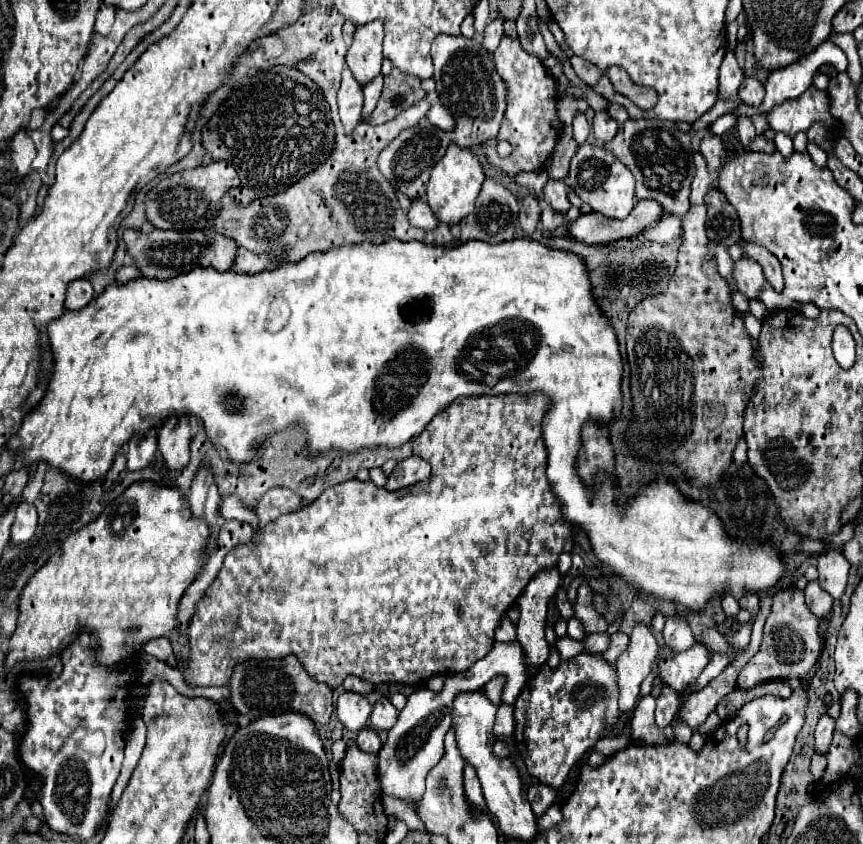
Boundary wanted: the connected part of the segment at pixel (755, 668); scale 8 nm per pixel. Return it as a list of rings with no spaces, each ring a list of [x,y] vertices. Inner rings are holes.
[[[779,590],[773,596],[773,608],[765,622],[763,630],[763,642],[759,652],[747,662],[743,672],[737,678],[739,688],[753,688],[757,684],[769,682],[769,680],[789,680],[799,678],[807,680],[809,672],[819,660],[821,654],[821,638],[819,638],[819,618],[811,614],[811,610],[805,604],[801,590]]]

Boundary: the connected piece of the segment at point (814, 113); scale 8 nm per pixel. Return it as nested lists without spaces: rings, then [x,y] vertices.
[[[811,86],[799,98],[787,100],[767,112],[767,122],[775,132],[783,132],[793,138],[797,132],[807,132],[813,122],[833,126],[837,120],[829,114],[827,92]]]

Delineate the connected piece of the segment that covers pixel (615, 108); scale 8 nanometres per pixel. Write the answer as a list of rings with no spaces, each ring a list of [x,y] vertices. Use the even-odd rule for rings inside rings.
[[[609,102],[609,104],[607,104],[607,112],[609,112],[619,124],[623,124],[623,122],[629,118],[627,110],[625,110],[621,104],[617,104],[617,102]]]

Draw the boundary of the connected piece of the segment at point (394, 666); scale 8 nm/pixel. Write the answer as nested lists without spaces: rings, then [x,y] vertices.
[[[499,394],[499,396],[477,396],[477,398],[459,398],[455,400],[453,404],[449,404],[441,414],[437,414],[429,424],[427,428],[413,440],[413,454],[425,458],[433,472],[431,472],[431,478],[427,482],[419,482],[419,484],[413,484],[411,488],[401,488],[401,490],[395,490],[395,492],[389,492],[385,488],[379,488],[379,486],[367,486],[367,482],[359,482],[359,480],[347,480],[347,482],[341,482],[337,486],[331,486],[327,488],[315,502],[311,502],[309,506],[303,506],[303,510],[297,510],[295,514],[287,514],[283,518],[277,518],[275,522],[269,522],[267,526],[259,526],[255,530],[255,536],[245,542],[245,544],[239,544],[235,546],[227,556],[225,556],[225,562],[223,562],[223,568],[219,570],[215,582],[205,590],[203,598],[197,602],[197,610],[195,610],[195,616],[191,618],[191,624],[189,624],[189,630],[187,630],[187,638],[189,638],[189,656],[185,658],[185,664],[183,664],[183,682],[191,688],[197,688],[197,686],[227,686],[229,684],[229,678],[231,678],[231,670],[235,668],[235,664],[243,662],[243,660],[265,660],[265,658],[285,658],[289,654],[295,654],[303,666],[307,668],[307,672],[317,678],[319,682],[327,682],[331,688],[339,688],[343,684],[343,680],[347,676],[359,676],[363,680],[369,680],[371,684],[387,684],[387,682],[393,682],[393,684],[419,684],[419,682],[425,682],[429,680],[431,676],[437,676],[437,674],[459,674],[459,672],[465,672],[469,670],[479,658],[483,658],[491,646],[495,644],[495,628],[499,626],[501,618],[511,610],[511,606],[515,604],[515,600],[521,596],[521,592],[525,590],[525,586],[529,584],[529,580],[541,572],[541,570],[547,570],[547,568],[555,568],[557,566],[557,560],[559,560],[559,554],[561,552],[571,552],[575,540],[573,540],[573,534],[575,534],[575,526],[571,522],[567,522],[563,518],[563,512],[561,512],[561,504],[559,504],[559,498],[551,492],[551,484],[547,480],[547,448],[545,448],[545,442],[543,442],[543,434],[541,434],[541,424],[543,424],[543,416],[547,412],[547,398],[543,394],[529,394],[529,396],[515,396],[515,394]]]

